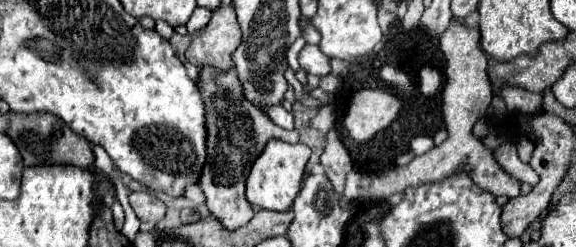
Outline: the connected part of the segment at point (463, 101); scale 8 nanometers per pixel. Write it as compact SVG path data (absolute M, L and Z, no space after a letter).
M451 18L451 24L441 34L441 52L445 54L445 88L443 88L443 120L447 128L447 140L441 146L431 148L429 152L417 156L407 166L395 166L389 168L377 176L373 176L371 184L371 198L373 200L385 200L387 196L395 192L403 192L407 186L419 186L427 182L439 182L441 178L447 178L459 170L469 170L471 178L491 190L497 196L519 196L521 194L521 182L505 172L501 164L495 160L495 154L491 148L483 146L483 142L473 134L473 124L485 116L487 106L491 104L491 82L487 76L487 56L479 48L479 30L467 26L465 22L459 22L457 18Z

